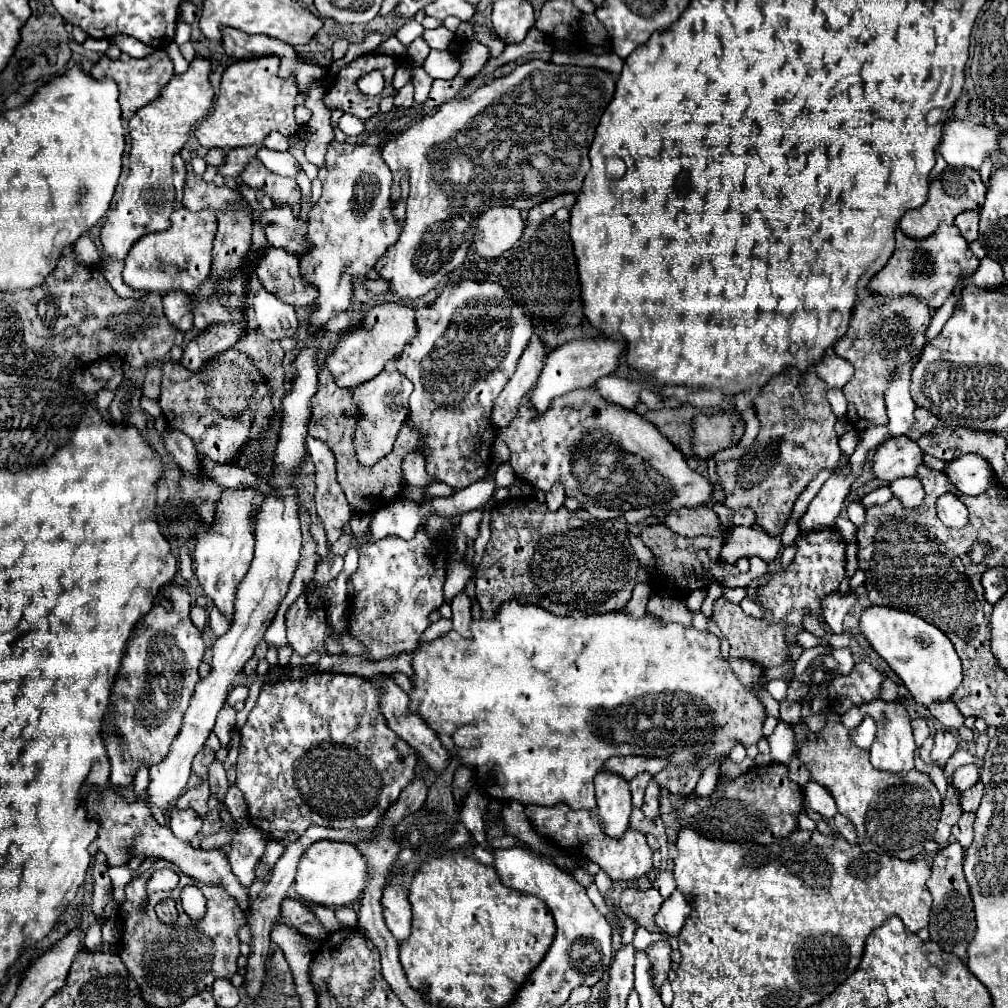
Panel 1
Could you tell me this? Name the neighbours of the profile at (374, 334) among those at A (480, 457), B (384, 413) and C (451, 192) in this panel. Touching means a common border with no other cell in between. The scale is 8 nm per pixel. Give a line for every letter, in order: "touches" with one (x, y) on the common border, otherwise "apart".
A: touches (412, 338)
B: touches (370, 379)
C: touches (405, 303)

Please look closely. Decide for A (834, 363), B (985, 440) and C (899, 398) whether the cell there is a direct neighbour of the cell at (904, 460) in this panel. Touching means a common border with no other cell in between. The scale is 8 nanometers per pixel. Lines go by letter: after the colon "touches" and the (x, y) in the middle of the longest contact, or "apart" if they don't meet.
A: apart
B: touches (919, 447)
C: touches (897, 435)

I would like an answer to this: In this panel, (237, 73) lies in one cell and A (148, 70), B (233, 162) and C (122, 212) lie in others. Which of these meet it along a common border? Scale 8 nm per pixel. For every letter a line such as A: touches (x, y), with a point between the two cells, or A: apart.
A: apart
B: touches (242, 146)
C: touches (207, 115)

